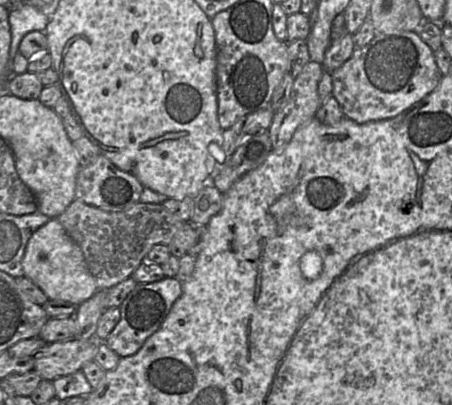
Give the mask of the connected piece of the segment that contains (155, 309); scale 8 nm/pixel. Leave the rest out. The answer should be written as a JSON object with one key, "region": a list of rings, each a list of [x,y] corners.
{"region":[[[165,277],[151,283],[138,283],[119,307],[120,321],[104,342],[120,357],[134,355],[145,341],[160,328],[182,291],[182,282],[176,277]]]}

